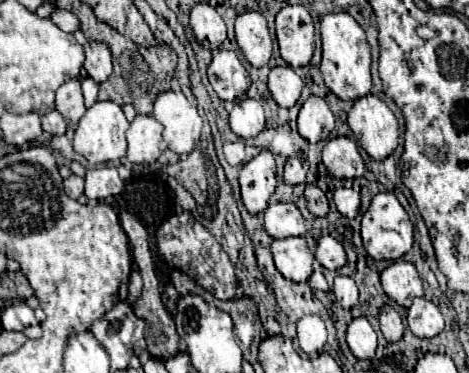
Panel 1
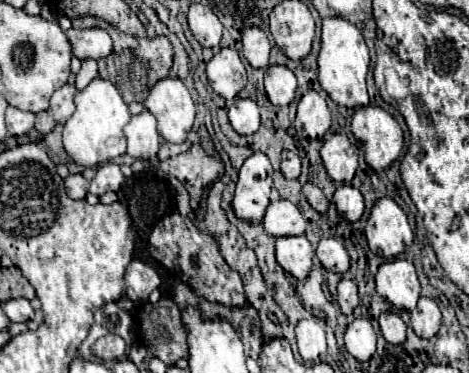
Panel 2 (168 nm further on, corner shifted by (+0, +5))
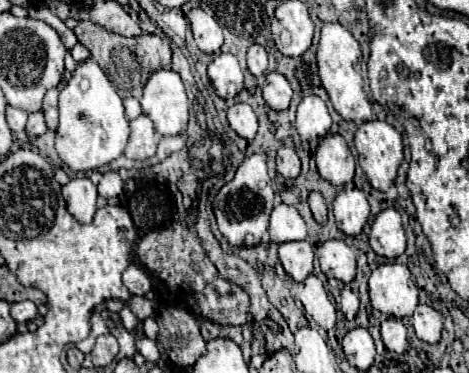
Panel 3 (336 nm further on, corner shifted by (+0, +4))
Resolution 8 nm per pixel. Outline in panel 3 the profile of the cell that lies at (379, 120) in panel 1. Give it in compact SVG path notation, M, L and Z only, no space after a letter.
M367 120L355 132L355 148L371 186L387 192L403 162L401 134L383 120Z

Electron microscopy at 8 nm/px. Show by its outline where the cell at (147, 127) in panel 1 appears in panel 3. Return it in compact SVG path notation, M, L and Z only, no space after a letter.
M141 114L139 118L131 120L131 134L129 144L125 148L125 156L131 160L147 160L155 156L157 150L157 132L149 116Z

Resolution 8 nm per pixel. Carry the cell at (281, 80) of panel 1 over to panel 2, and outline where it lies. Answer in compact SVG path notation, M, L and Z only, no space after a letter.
M285 65L265 69L265 93L273 105L287 107L295 99L297 79Z

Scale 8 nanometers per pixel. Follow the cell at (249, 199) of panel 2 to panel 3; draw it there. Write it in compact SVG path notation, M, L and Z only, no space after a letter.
M251 154L237 168L235 178L229 184L225 184L215 196L213 212L217 218L217 226L231 246L243 246L243 238L247 234L253 234L255 240L259 242L267 232L271 210L273 210L273 186L267 174L265 154Z

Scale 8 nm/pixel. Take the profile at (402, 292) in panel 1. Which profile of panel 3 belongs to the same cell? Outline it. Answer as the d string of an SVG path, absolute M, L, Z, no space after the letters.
M381 264L371 272L369 296L373 308L395 318L405 318L419 304L417 282L405 264Z

